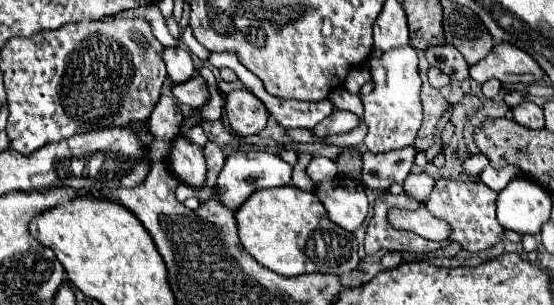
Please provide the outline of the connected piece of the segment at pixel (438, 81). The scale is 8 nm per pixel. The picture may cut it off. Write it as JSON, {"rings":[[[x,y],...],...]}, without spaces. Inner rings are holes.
{"rings":[[[429,68],[429,82],[435,86],[435,88],[443,88],[443,86],[447,86],[449,84],[449,78],[443,74],[443,72],[439,72],[439,68]]]}

